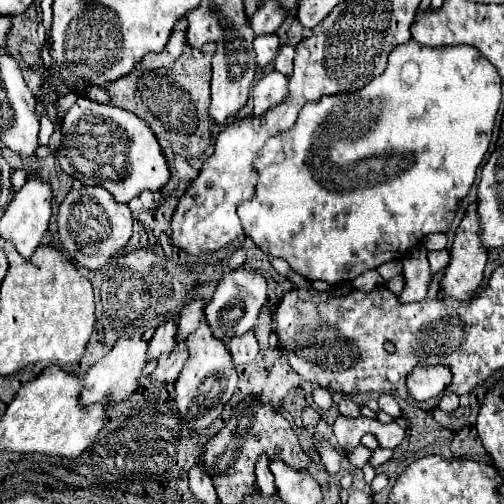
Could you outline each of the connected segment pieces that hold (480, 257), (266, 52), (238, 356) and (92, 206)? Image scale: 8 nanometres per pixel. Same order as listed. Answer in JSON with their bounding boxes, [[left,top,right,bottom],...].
[[441,204,489,300],[253,34,279,68],[229,330,259,364],[57,186,133,270]]

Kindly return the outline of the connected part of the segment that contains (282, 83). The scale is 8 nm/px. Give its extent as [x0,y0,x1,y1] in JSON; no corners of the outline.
[253,72,287,116]

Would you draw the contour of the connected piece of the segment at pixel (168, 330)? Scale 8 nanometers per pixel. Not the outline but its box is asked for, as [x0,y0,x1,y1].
[149,318,177,360]

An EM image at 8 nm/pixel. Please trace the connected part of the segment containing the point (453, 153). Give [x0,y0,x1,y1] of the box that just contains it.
[237,40,501,284]

